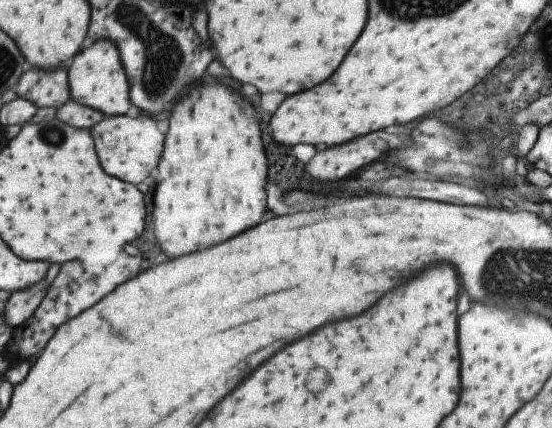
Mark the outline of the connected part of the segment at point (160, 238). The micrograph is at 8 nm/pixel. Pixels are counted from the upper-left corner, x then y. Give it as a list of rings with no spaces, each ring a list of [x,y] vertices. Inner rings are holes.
[[[216,82],[194,88],[170,112],[166,130],[150,212],[154,240],[162,254],[176,258],[200,252],[256,226],[266,216],[266,164],[260,130],[252,118],[252,106],[240,94]]]

